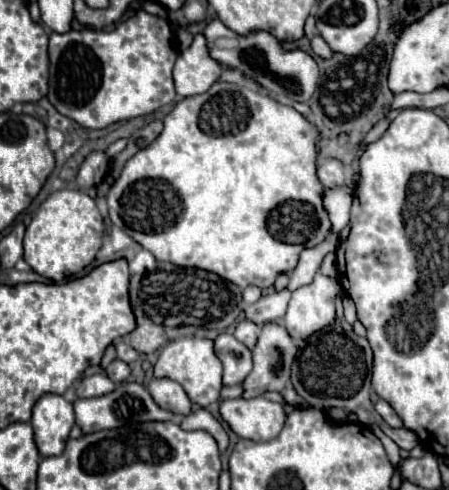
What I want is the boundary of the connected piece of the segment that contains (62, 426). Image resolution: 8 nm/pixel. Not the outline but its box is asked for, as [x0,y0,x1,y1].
[31,395,73,457]

